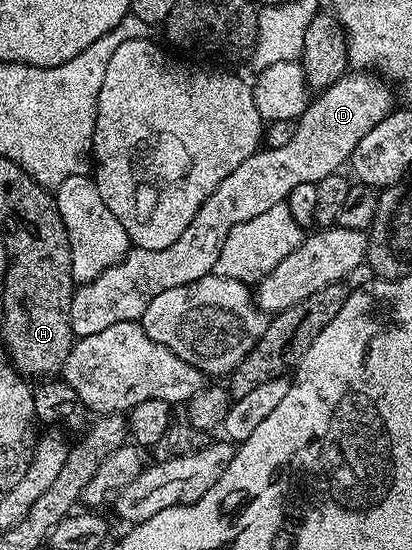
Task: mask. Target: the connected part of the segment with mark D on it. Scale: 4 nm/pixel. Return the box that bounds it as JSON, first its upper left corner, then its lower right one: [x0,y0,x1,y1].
[71,72,396,339]

